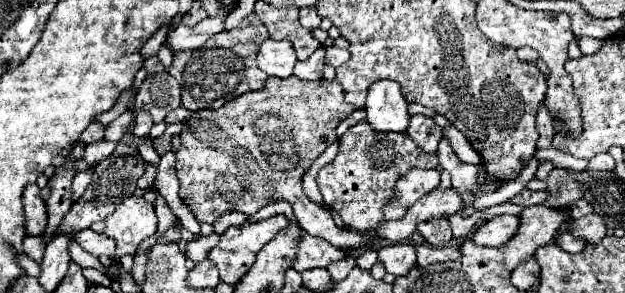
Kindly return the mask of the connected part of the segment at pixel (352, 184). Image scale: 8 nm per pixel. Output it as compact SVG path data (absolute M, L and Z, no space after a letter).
M367 119L349 127L339 139L337 157L317 173L317 183L323 203L337 211L347 229L375 231L383 221L383 207L393 203L395 183L411 169L435 169L437 155L417 151L417 145L407 135L381 133L371 127Z

